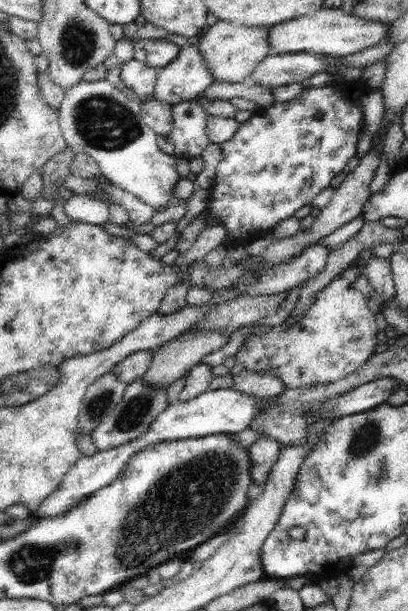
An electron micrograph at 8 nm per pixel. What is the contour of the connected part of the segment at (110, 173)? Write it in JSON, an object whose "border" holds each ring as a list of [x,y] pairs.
{"border":[[[107,79],[79,82],[64,92],[58,122],[68,146],[93,156],[104,178],[157,212],[173,199],[172,191],[180,179],[177,156],[159,149],[158,135],[145,121],[141,106],[139,100],[129,98]]]}

